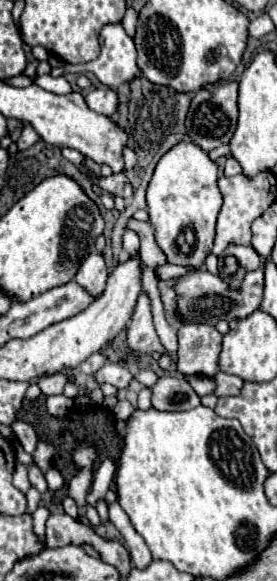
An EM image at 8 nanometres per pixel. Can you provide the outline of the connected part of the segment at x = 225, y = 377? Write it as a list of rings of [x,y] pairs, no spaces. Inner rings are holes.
[[[221,371],[218,372],[213,379],[217,385],[214,391],[217,397],[239,395],[243,387],[243,380],[241,378]]]

